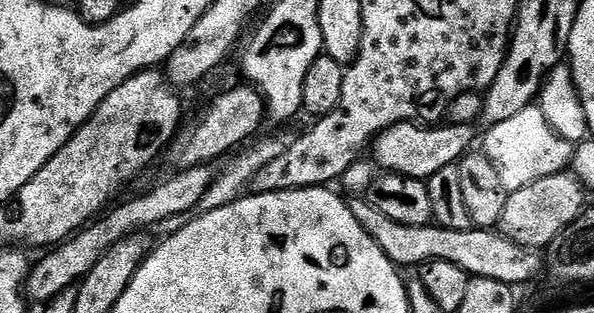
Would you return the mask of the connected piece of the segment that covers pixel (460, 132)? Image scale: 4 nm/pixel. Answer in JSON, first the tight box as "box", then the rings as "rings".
{"box":[371,121,474,182],"rings":[[[404,121],[376,137],[371,145],[371,157],[378,170],[428,182],[435,171],[443,171],[443,167],[448,165],[457,165],[474,148],[472,124],[445,123],[442,129],[428,129],[421,124],[425,123]]]}

